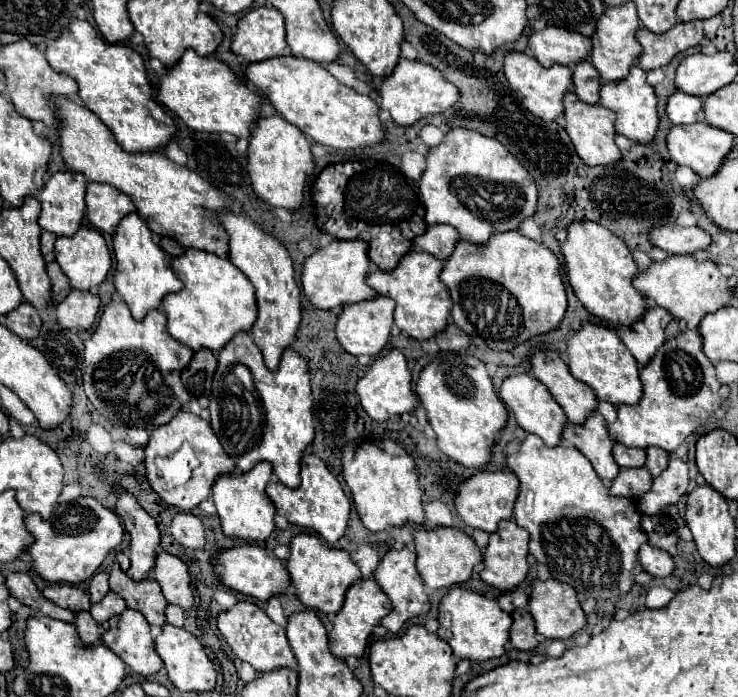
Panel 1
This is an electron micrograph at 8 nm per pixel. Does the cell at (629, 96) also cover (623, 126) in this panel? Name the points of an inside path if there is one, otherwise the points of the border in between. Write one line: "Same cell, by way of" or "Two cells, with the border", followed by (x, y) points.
Same cell, by way of (633, 112)

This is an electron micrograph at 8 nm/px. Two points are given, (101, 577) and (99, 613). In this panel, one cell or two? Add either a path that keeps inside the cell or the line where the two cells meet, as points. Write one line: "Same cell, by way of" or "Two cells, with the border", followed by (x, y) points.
Two cells, with the border (91, 603), (100, 602), (100, 600), (102, 600), (102, 598), (104, 598), (104, 596), (106, 596), (106, 594), (110, 590)

